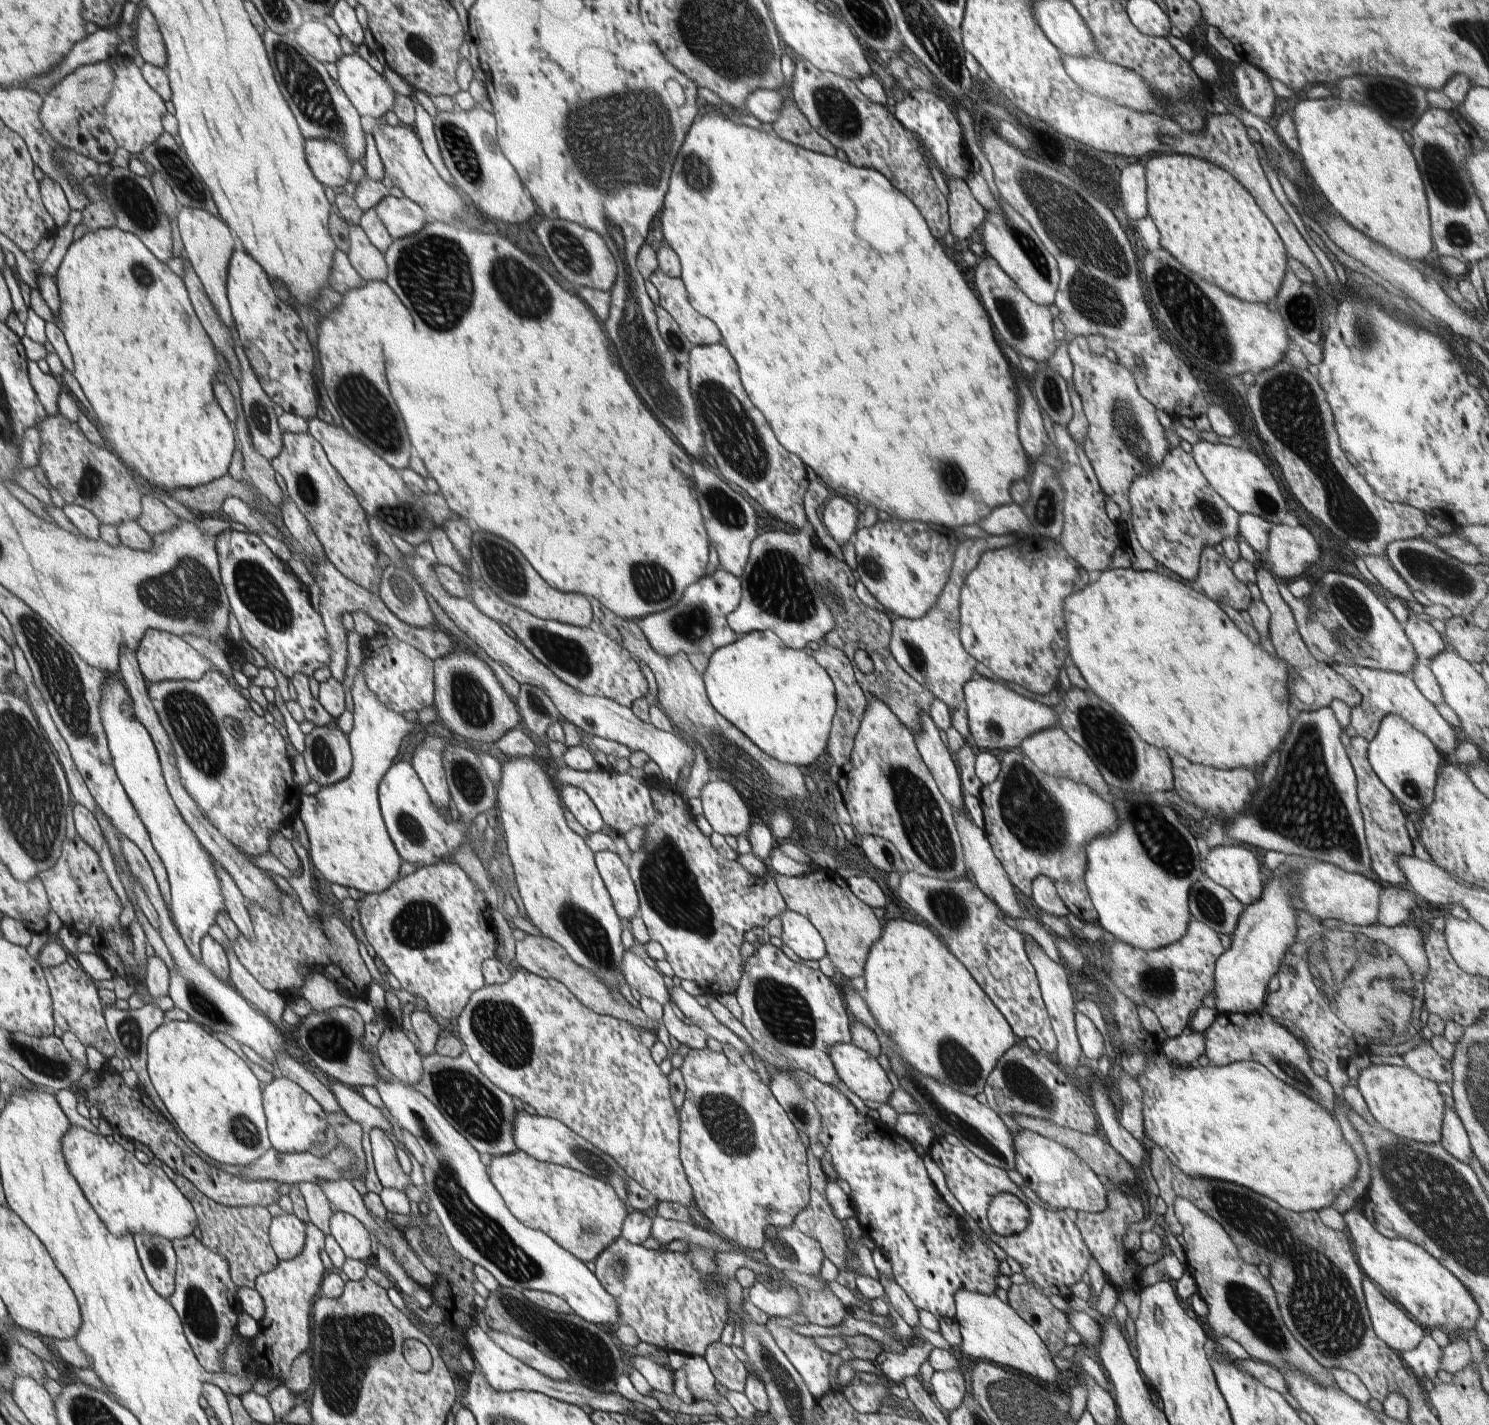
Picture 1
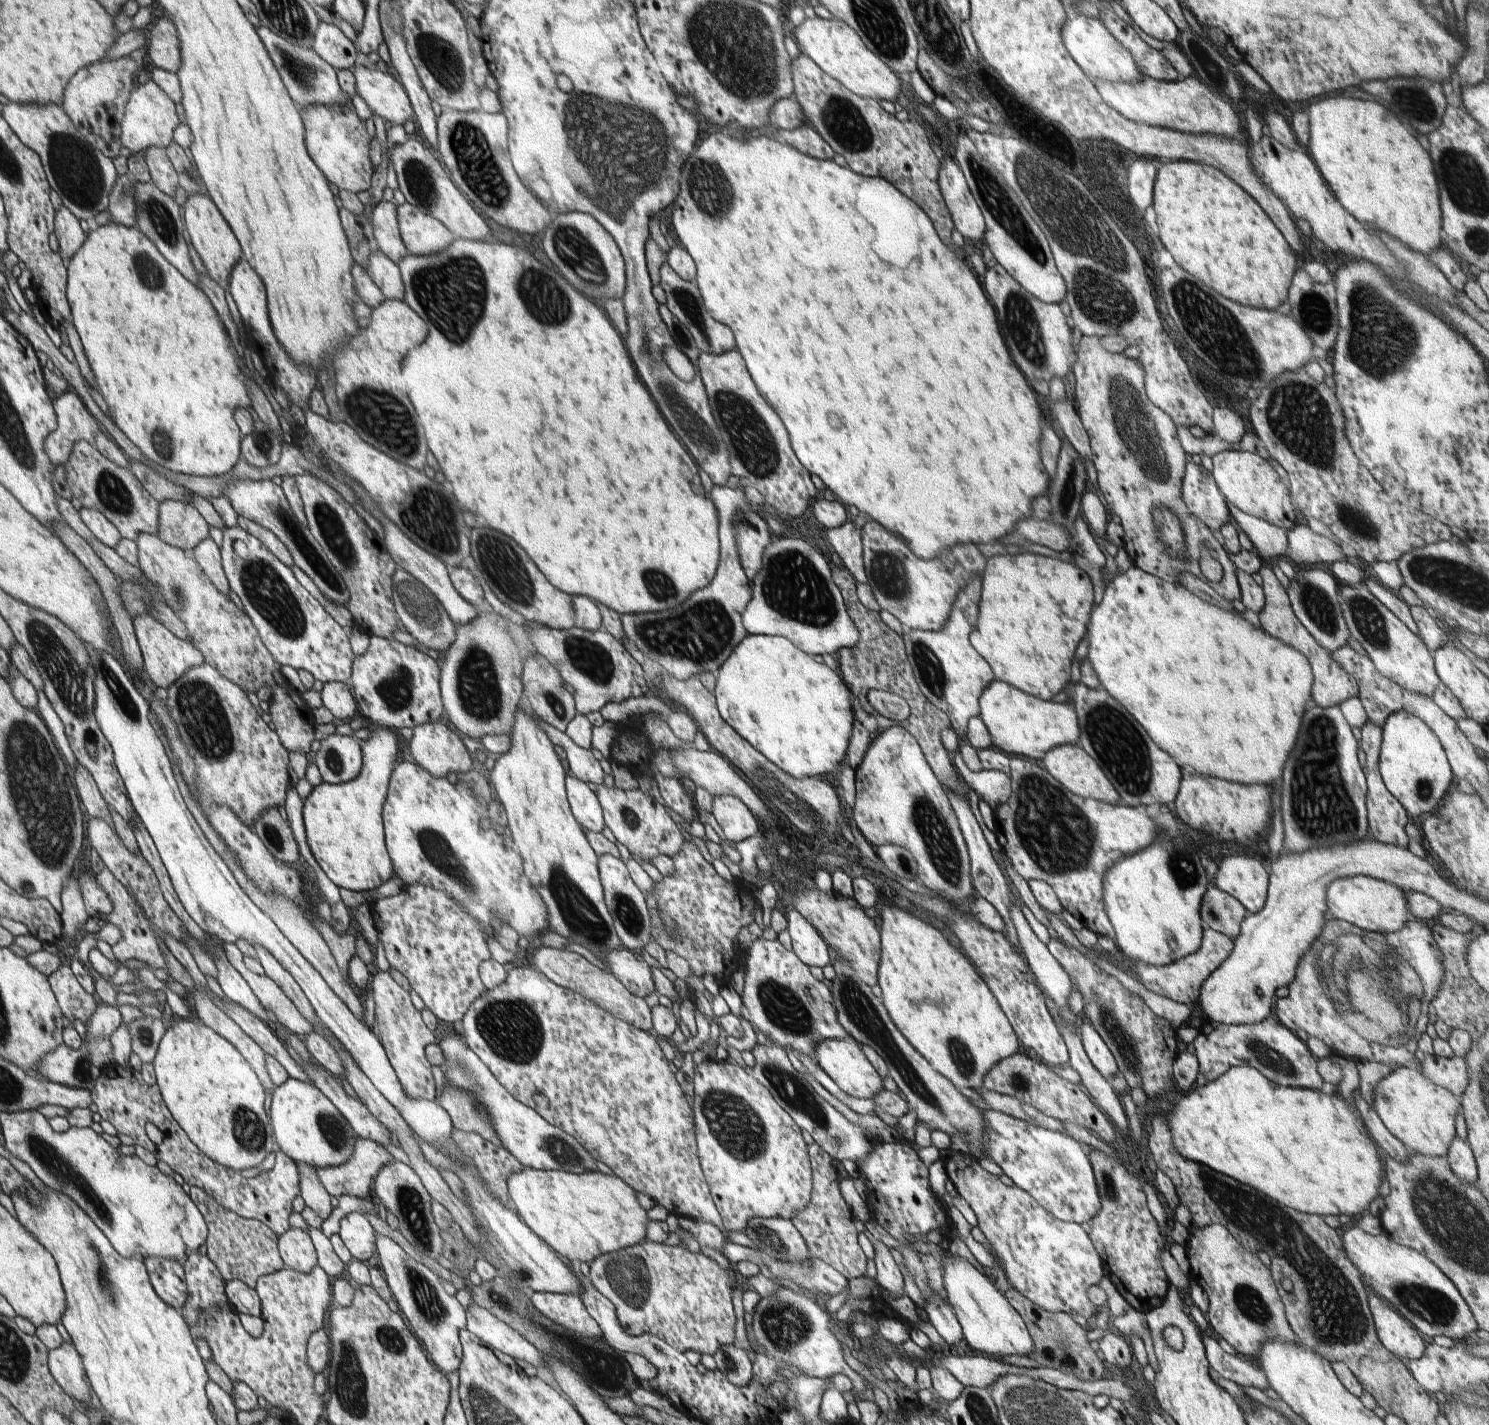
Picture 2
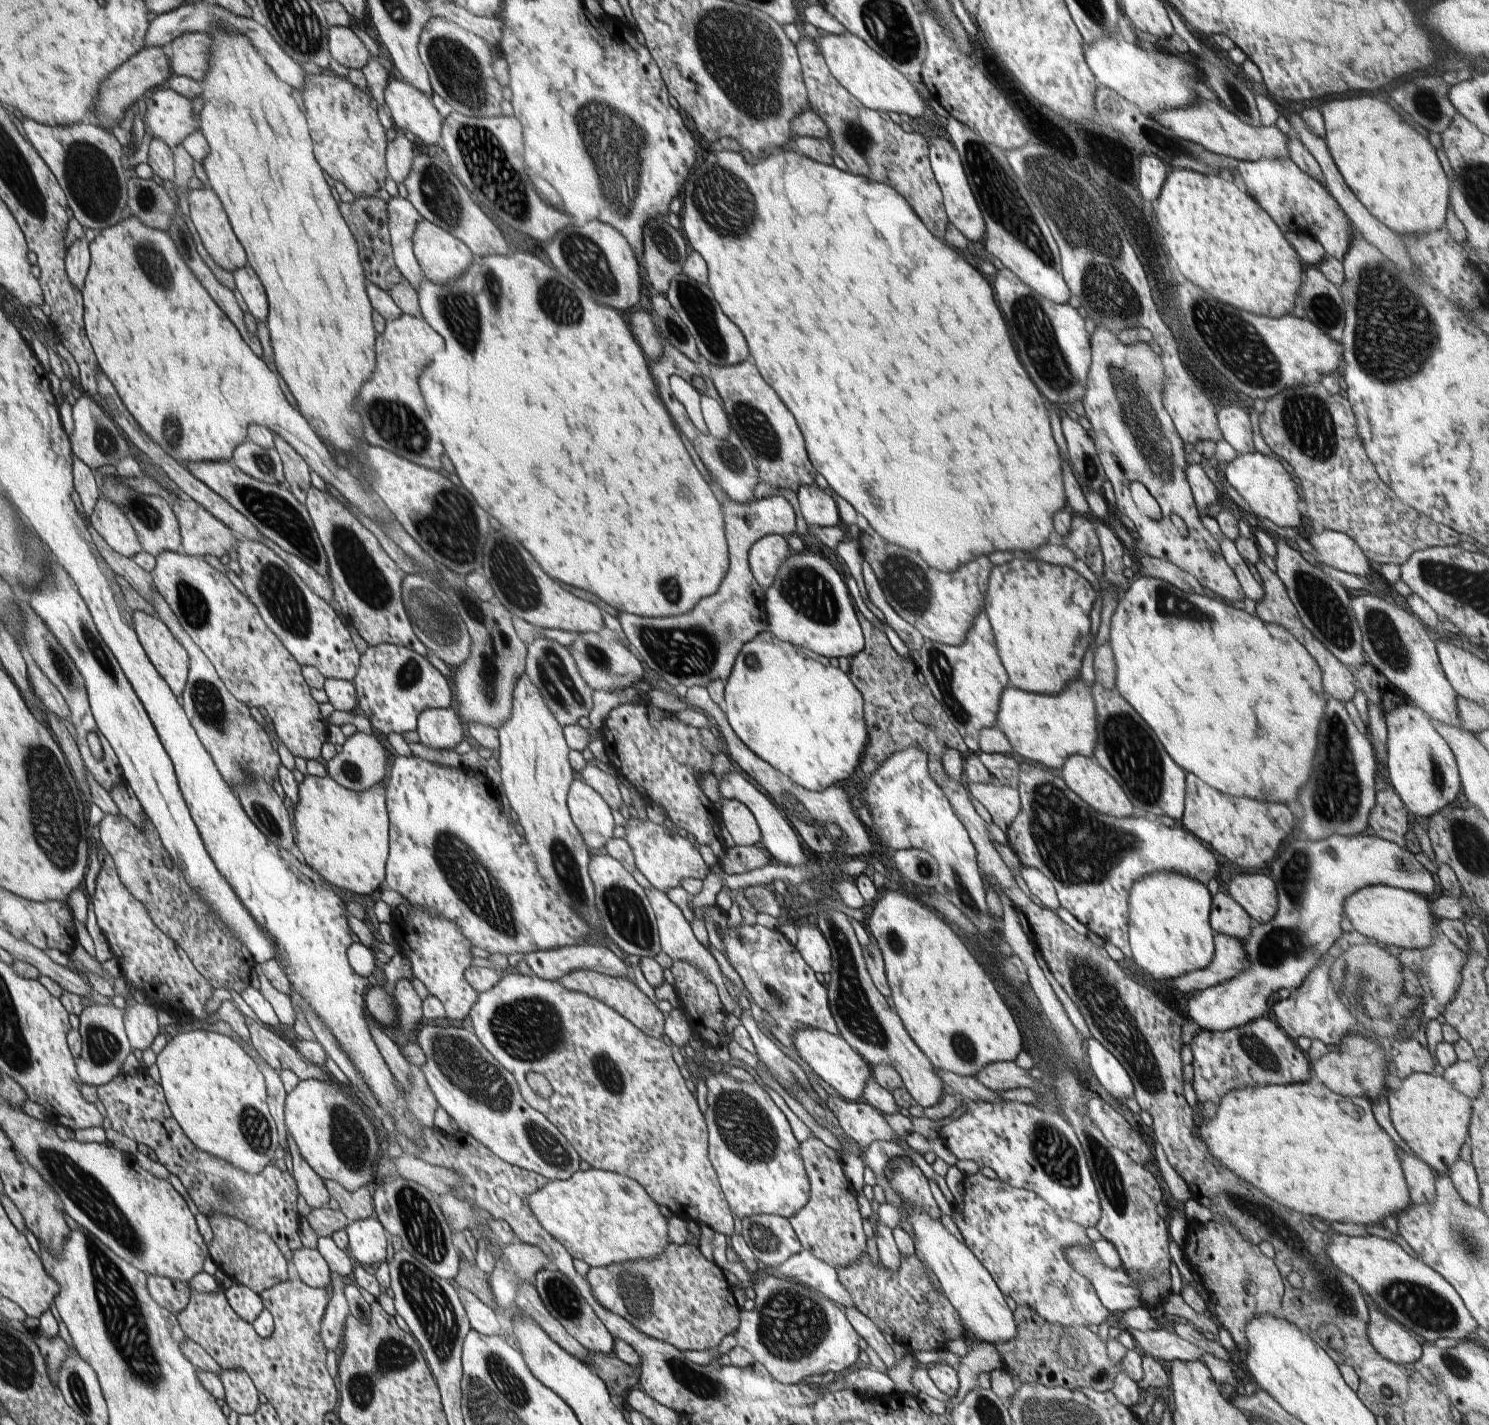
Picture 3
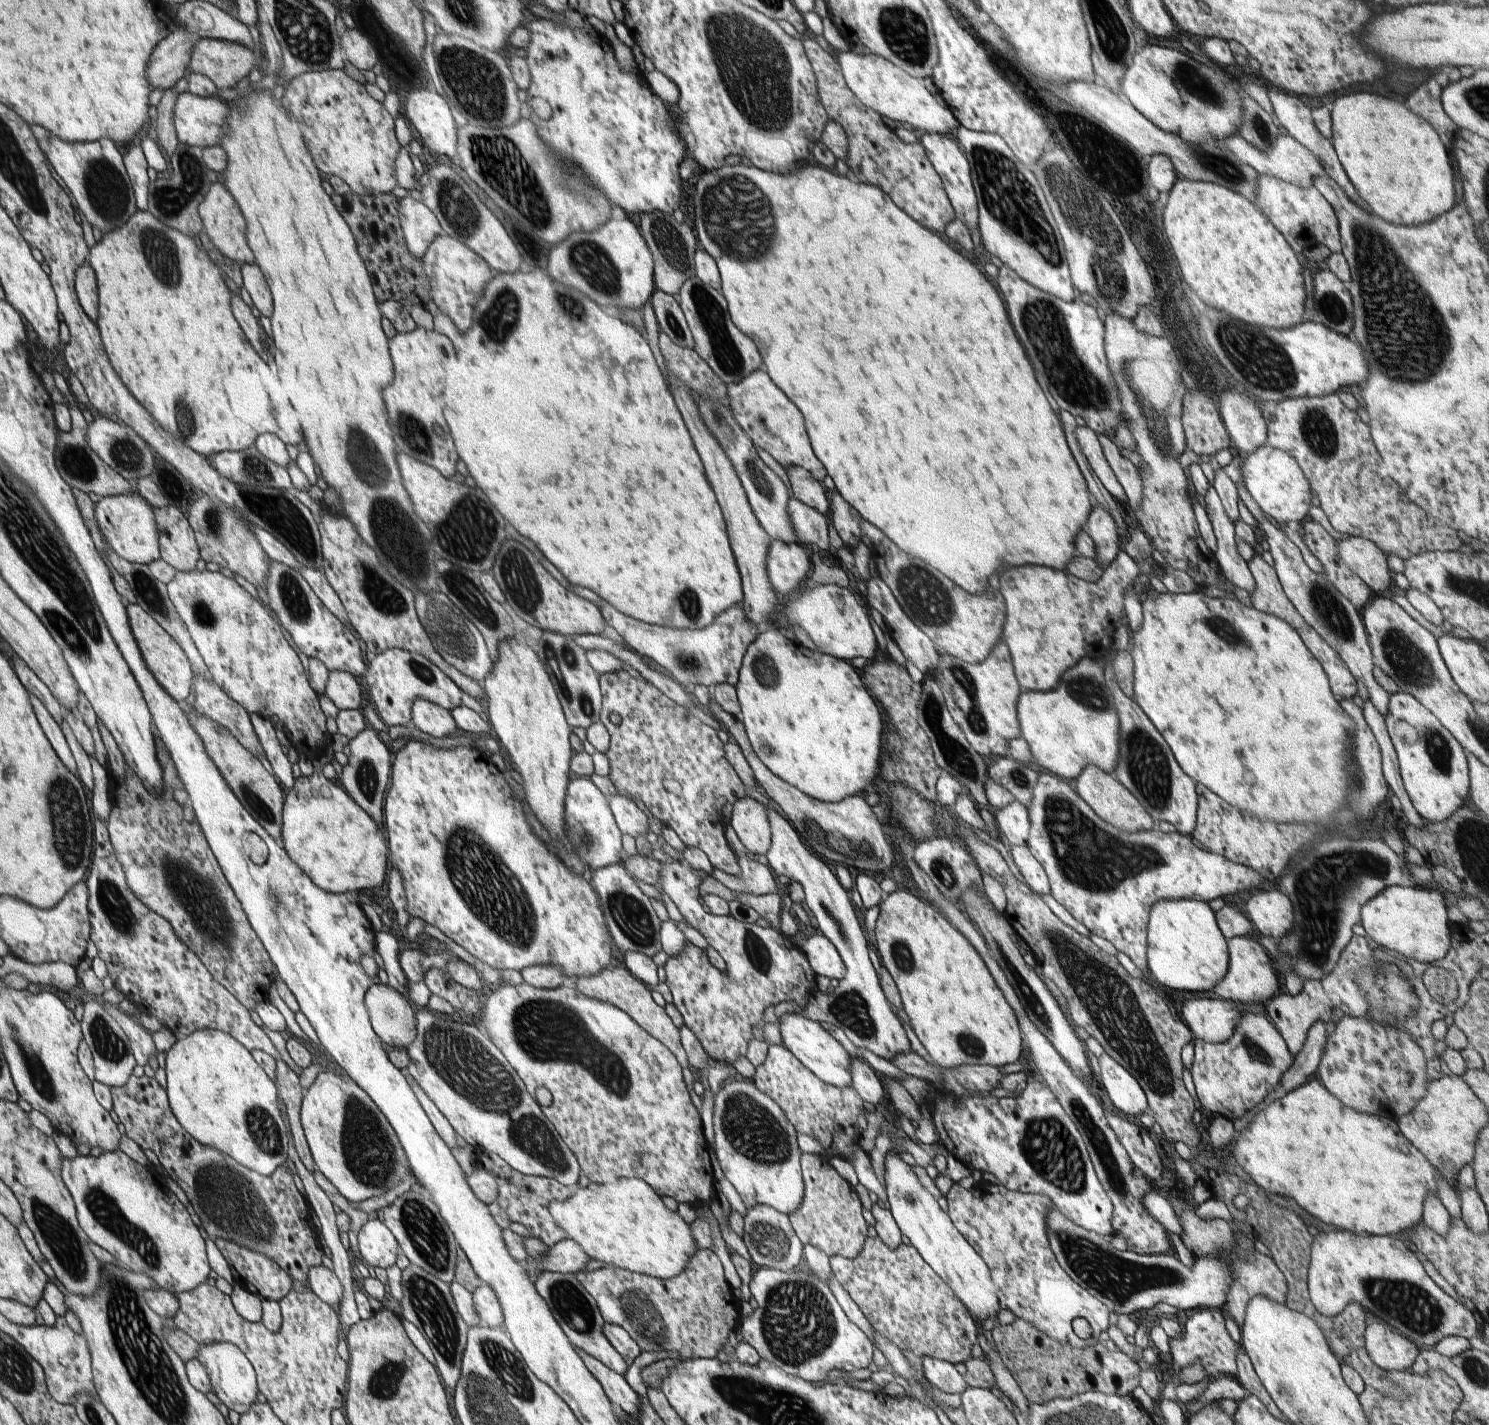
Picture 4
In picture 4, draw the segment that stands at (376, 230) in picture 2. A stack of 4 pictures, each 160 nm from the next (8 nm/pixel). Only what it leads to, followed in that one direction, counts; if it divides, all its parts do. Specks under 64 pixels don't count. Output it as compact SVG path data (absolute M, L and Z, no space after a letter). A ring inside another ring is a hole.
M416 195L400 199L398 210L411 255L420 259L428 250L429 244L443 233L443 228L432 210Z

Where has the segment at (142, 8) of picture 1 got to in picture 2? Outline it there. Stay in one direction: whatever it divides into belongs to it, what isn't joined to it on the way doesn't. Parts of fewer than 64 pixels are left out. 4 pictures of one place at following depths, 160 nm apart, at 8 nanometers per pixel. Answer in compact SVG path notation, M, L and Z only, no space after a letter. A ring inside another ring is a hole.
M157 16L156 24L148 30L146 59L149 66L158 67L173 73L181 70L183 62L181 38L177 26L168 16Z

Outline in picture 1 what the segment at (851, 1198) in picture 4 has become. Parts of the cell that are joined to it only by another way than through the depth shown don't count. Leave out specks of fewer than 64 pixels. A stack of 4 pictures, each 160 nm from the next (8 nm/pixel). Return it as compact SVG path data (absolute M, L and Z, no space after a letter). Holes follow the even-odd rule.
M799 1132L800 1139L807 1149L807 1165L809 1168L809 1177L811 1180L811 1187L809 1188L809 1195L811 1196L808 1206L801 1210L794 1219L794 1226L800 1229L806 1236L813 1238L820 1244L823 1250L825 1259L828 1259L836 1268L838 1268L838 1278L836 1283L840 1284L841 1287L845 1286L851 1292L857 1293L856 1278L860 1275L854 1270L850 1270L848 1263L846 1263L846 1254L848 1253L846 1240L848 1239L848 1232L842 1225L841 1220L834 1214L834 1209L830 1206L828 1199L826 1198L826 1175L822 1171L820 1166L820 1159L814 1156L812 1149L810 1149L810 1141L808 1136L804 1132Z

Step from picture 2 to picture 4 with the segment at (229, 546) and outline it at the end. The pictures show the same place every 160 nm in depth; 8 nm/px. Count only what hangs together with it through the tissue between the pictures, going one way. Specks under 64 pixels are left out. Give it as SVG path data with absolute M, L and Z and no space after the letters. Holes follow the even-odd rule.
M272 562L269 568L267 586L262 595L265 602L270 604L274 612L278 615L278 620L286 627L290 636L294 639L294 644L298 645L304 658L318 658L330 671L343 670L351 672L354 676L362 676L366 670L364 656L360 642L356 636L344 626L326 606L316 596L310 588L303 575L279 562Z

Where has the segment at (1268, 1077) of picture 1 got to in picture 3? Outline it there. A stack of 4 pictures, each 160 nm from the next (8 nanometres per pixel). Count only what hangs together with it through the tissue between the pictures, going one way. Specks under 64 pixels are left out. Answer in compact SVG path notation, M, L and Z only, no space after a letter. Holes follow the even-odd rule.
M1312 1077L1311 1080L1289 1085L1270 1085L1260 1087L1246 1087L1229 1092L1223 1096L1218 1105L1218 1113L1214 1119L1205 1117L1201 1127L1197 1127L1197 1135L1207 1144L1212 1156L1225 1164L1236 1176L1244 1179L1249 1186L1255 1186L1270 1199L1275 1200L1294 1212L1320 1216L1321 1220L1330 1224L1332 1222L1350 1222L1350 1224L1380 1224L1384 1223L1386 1216L1398 1216L1411 1205L1411 1196L1406 1177L1401 1165L1401 1158L1397 1153L1399 1148L1394 1140L1378 1125L1372 1114L1371 1103L1365 1098L1345 1097L1332 1092L1325 1084Z

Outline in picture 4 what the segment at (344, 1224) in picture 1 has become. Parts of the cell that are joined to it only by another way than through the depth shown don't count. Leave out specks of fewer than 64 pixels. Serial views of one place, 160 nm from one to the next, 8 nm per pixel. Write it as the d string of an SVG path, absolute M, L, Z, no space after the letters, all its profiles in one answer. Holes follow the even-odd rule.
M376 1216L370 1217L369 1221L364 1223L357 1239L362 1260L371 1269L375 1266L390 1268L396 1262L396 1237Z

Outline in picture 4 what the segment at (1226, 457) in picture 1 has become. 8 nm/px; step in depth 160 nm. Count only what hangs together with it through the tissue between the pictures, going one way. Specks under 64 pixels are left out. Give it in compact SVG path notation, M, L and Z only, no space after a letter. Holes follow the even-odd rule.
M1264 444L1243 458L1242 474L1247 489L1254 500L1257 500L1262 512L1265 512L1268 518L1274 518L1281 526L1291 524L1299 527L1309 515L1308 510L1313 506L1314 494L1304 471L1290 453Z

